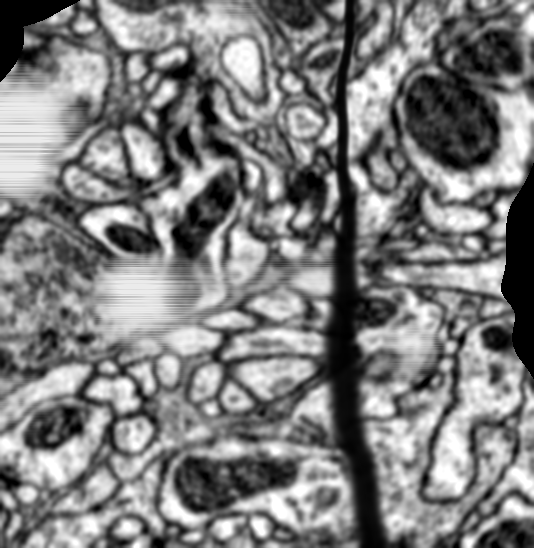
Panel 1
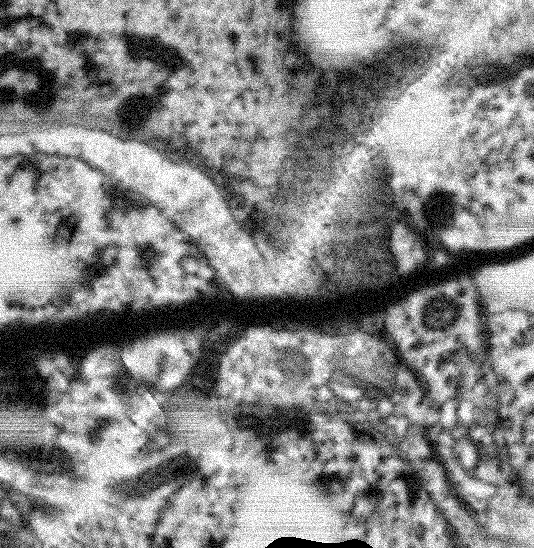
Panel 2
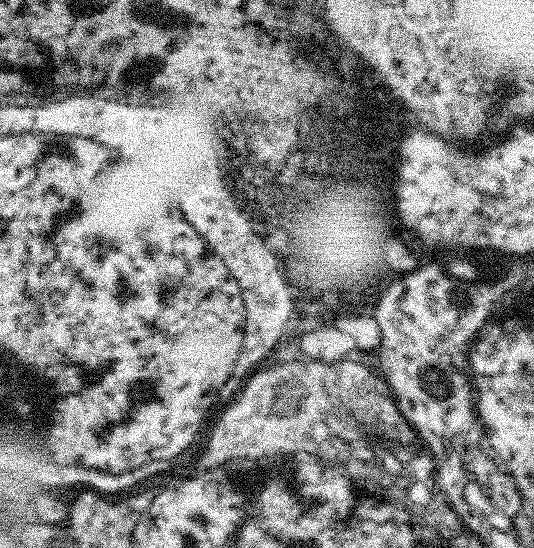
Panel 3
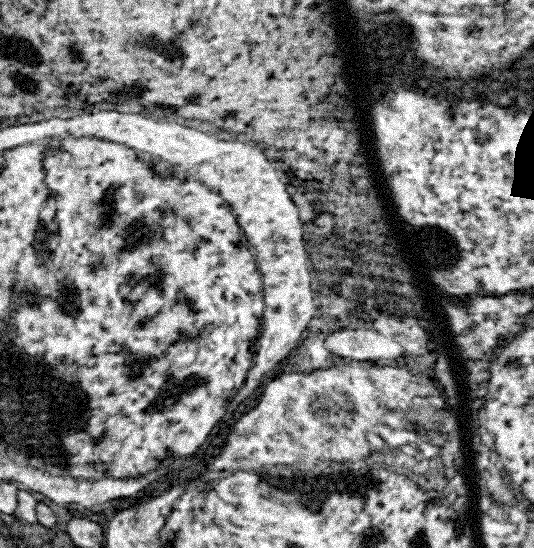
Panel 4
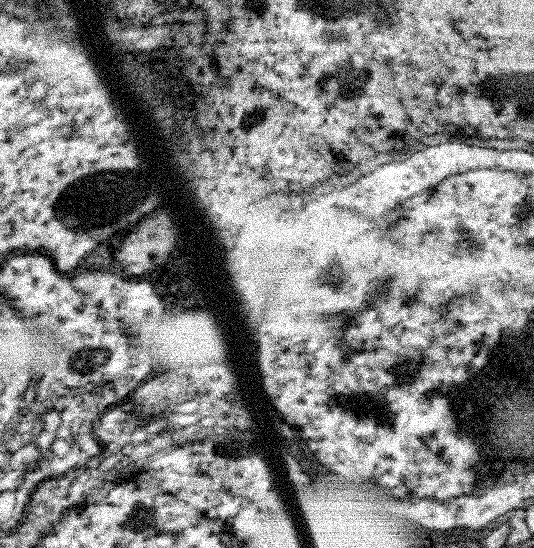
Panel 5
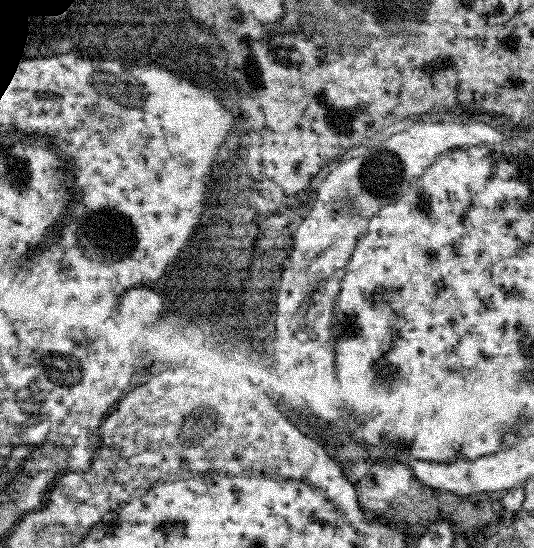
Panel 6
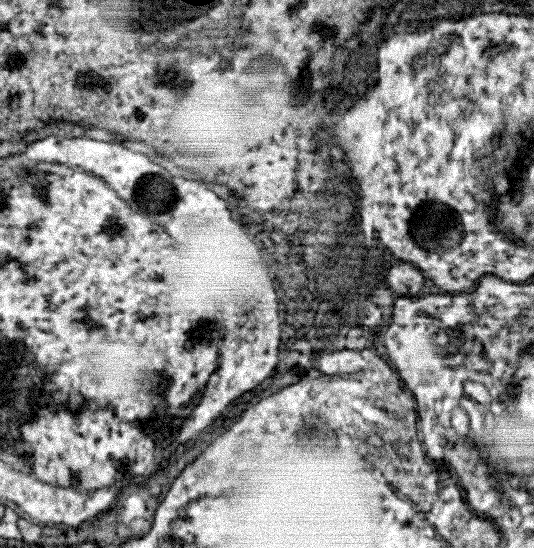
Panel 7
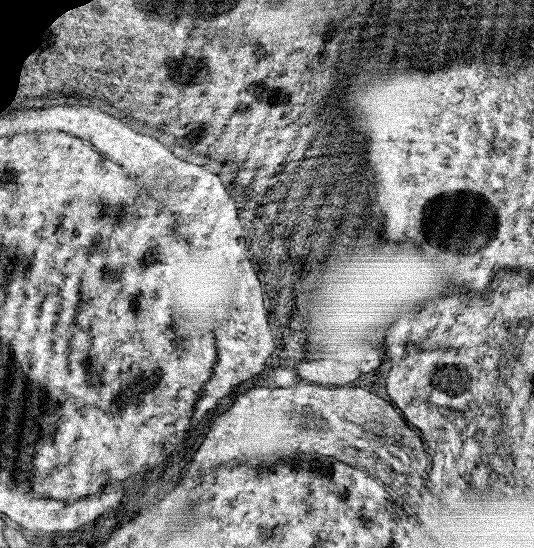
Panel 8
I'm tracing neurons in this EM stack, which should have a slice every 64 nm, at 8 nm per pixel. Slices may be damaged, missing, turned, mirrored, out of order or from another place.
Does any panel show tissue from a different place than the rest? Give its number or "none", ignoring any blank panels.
1

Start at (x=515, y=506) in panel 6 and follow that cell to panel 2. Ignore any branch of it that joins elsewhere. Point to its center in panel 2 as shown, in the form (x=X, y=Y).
(x=10, y=513)

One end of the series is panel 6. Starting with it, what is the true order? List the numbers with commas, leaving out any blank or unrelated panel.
6, 7, 8, 5, 4, 2, 3

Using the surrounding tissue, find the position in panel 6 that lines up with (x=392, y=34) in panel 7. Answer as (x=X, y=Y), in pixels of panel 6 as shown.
(x=163, y=70)

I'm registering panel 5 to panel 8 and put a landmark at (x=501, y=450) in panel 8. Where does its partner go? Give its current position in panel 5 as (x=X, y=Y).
(x=21, y=415)

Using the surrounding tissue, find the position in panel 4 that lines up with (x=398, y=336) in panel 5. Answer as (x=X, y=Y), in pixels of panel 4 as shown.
(x=144, y=331)

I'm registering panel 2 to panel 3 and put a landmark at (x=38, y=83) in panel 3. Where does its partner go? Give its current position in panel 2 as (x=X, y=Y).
(x=37, y=109)

